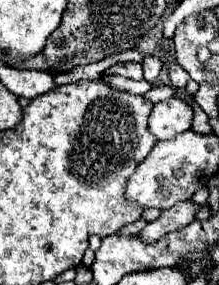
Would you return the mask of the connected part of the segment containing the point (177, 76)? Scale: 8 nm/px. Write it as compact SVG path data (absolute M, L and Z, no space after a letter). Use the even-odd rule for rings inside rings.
M173 64L169 67L169 77L172 85L184 92L189 79L191 79L189 74L179 64Z

